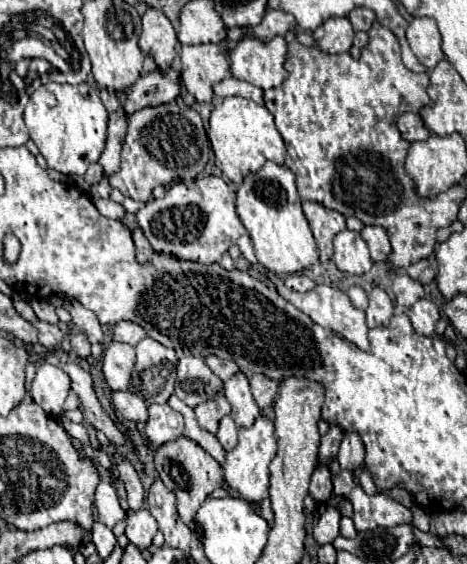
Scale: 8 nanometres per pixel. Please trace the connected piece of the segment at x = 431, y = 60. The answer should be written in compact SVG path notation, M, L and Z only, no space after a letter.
M415 17L407 27L407 43L417 55L419 63L433 69L439 61L445 59L441 51L441 35L437 23L429 17Z

